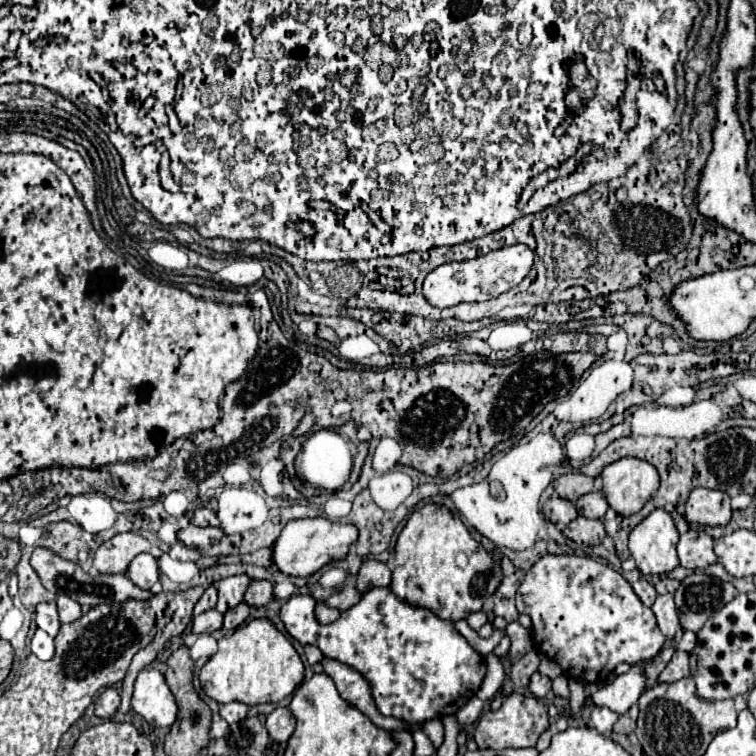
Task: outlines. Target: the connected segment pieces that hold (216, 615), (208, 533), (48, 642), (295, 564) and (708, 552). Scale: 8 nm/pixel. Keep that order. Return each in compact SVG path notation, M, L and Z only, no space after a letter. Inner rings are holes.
M215 609L193 617L193 633L213 633L221 629L221 625L223 625L223 615Z
M189 525L187 529L179 531L179 541L183 541L187 547L203 549L203 547L209 547L211 543L217 543L223 535L225 533L219 527L195 527L195 525Z
M37 629L35 635L33 635L33 639L31 639L31 651L33 651L41 661L49 661L49 659L53 657L53 653L55 653L53 639L51 639L45 631Z
M325 517L295 519L295 521L289 521L285 525L279 539L275 541L275 545L271 549L273 551L271 561L285 575L309 577L315 571L319 571L323 565L327 565L331 561L345 559L351 543L355 543L355 541L357 541L357 529L353 525L335 523L335 521L325 519Z
M689 529L681 535L677 553L681 567L687 569L705 569L707 565L717 563L717 555L713 553L713 537L709 537L703 529Z

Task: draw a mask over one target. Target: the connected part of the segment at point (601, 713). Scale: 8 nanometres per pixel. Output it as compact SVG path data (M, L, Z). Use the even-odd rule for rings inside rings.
M595 707L593 713L591 713L591 725L599 731L599 733L611 733L611 727L613 723L619 719L617 713L609 711L607 707Z

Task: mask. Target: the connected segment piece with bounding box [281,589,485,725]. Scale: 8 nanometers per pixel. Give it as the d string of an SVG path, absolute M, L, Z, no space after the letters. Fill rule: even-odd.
M371 589L357 605L343 611L335 623L321 625L315 618L314 600L311 595L293 595L281 607L281 619L287 631L301 645L317 645L325 657L339 659L341 663L357 669L367 679L375 707L381 715L393 715L397 719L421 725L427 719L457 713L479 691L485 677L485 659L455 629L453 621L439 619L431 609L415 607L399 599L391 593L391 589Z

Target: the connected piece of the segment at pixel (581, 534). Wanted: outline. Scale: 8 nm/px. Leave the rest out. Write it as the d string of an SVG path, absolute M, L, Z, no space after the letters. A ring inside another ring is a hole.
M577 517L575 521L571 521L565 529L563 535L569 537L575 543L583 543L583 545L599 545L605 539L605 527L599 519L585 519L585 517Z

